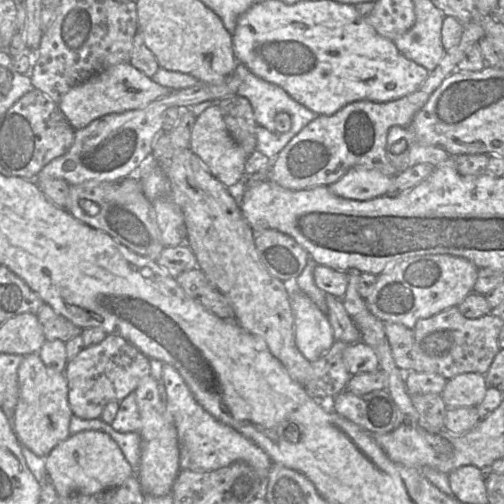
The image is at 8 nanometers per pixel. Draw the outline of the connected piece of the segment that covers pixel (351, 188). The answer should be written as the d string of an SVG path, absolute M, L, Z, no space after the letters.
M354 168L329 185L328 189L345 199L366 201L387 195L392 182L393 177L378 170Z

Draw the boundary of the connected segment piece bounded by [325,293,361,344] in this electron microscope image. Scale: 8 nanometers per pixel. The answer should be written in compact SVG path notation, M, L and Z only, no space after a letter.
M326 293L325 301L327 306L326 315L333 329L335 340L347 344L361 342L361 333L346 312L342 299L340 300Z

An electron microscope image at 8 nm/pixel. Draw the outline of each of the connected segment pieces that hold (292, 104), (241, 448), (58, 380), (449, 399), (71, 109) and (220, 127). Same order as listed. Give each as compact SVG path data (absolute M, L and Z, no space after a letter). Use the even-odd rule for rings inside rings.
M243 64L232 73L240 79L236 95L249 100L257 126L275 132L274 118L278 113L290 116L291 127L285 132L295 136L319 115L295 101L283 88L253 75Z
M150 359L150 369L150 374L157 381L161 381L166 388L166 406L173 417L180 445L180 470L214 471L241 461L251 466L261 481L266 480L272 462L257 444L207 412L196 400L175 367ZM160 371L162 371L161 380Z
M38 353L24 356L18 367L18 401L14 411L13 430L21 445L40 457L46 457L60 442L68 438L69 425L73 412L68 402L68 384L64 373L48 369Z
M462 373L447 380L440 395L447 410L477 407L484 399L487 388L485 375Z
M121 63L113 65L95 74L85 82L70 89L66 94L62 96L62 98L58 102L58 106L70 125L75 130L81 130L93 120L98 119L102 116L112 113L122 113L125 111L142 109L150 102L166 96L173 91L177 90L171 90L170 88L157 84L151 78L144 75L141 71L139 71L129 63Z
M218 106L207 108L196 117L191 131L189 149L225 187L234 186L243 177L244 164L247 156L229 134Z

